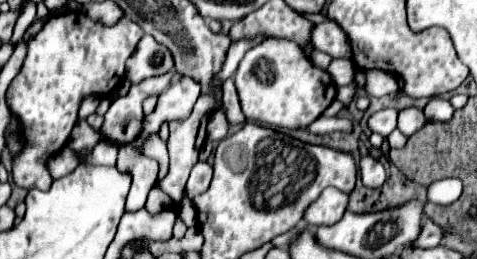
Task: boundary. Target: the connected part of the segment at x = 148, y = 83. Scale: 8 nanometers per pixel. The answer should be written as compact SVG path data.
M172 74L146 78L140 84L132 86L126 96L116 98L104 116L104 124L100 128L102 136L114 144L132 142L142 128L142 100L148 96L158 96L170 84L170 80Z

